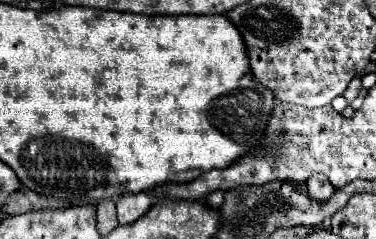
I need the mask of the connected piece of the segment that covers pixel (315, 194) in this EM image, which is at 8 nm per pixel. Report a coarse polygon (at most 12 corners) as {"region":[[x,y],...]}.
{"region":[[313,174],[305,184],[309,196],[327,200],[335,192],[327,176]]}

